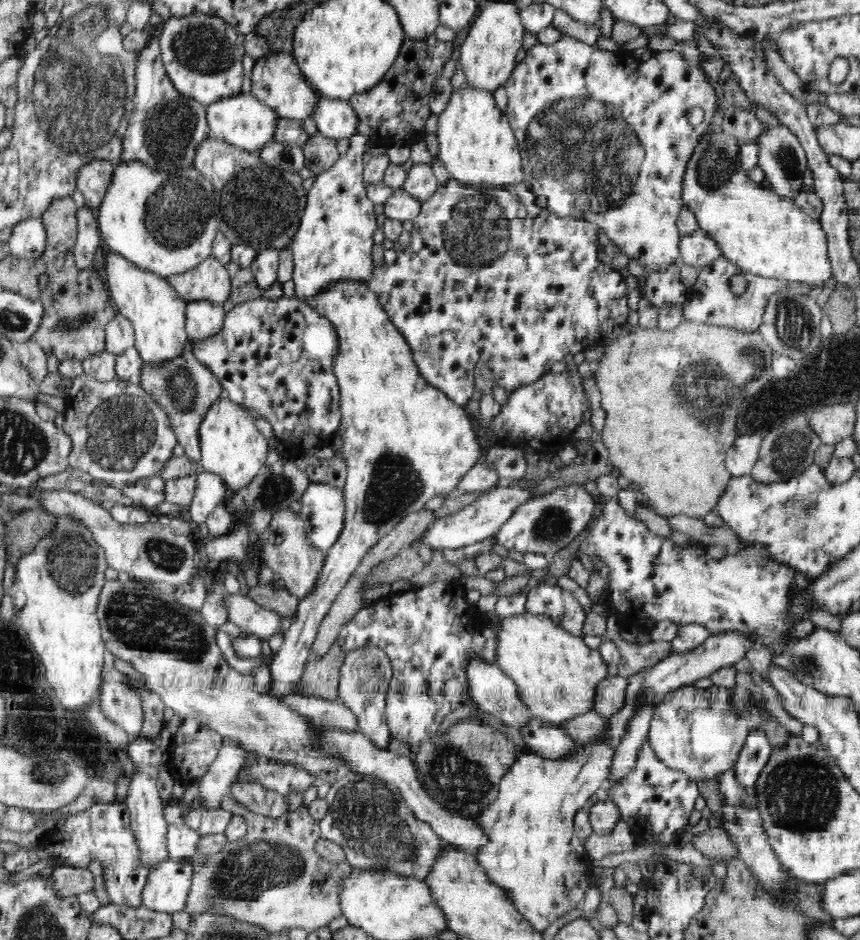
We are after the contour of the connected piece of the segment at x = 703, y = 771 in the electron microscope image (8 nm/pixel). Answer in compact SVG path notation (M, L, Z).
M695 685L680 687L670 691L655 707L650 724L650 745L654 747L660 761L670 768L678 769L693 781L720 779L728 770L733 770L744 744L755 731L764 731L762 726L762 706L752 698L752 692L737 686L698 688Z

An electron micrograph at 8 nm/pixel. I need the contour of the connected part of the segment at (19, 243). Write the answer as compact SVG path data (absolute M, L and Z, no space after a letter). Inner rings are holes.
M40 217L18 223L7 244L11 250L11 256L18 260L31 260L45 254L47 242L46 227Z

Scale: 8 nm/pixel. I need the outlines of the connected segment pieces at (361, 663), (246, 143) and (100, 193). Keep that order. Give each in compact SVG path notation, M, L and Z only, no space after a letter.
M364 647L347 654L341 669L340 697L358 717L360 731L365 734L368 741L378 750L388 750L393 738L385 715L385 698L392 674L389 658L379 647Z
M252 91L219 100L206 106L209 138L222 139L233 147L248 153L259 153L264 146L276 141L276 128L280 121L276 110L260 101Z
M94 160L80 168L76 178L77 189L82 192L85 204L97 214L102 206L104 194L108 192L114 178L114 164L108 161Z

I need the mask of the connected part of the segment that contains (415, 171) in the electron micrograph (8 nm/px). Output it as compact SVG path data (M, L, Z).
M428 163L413 164L408 170L402 189L420 203L432 198L436 192L438 180L434 169Z

